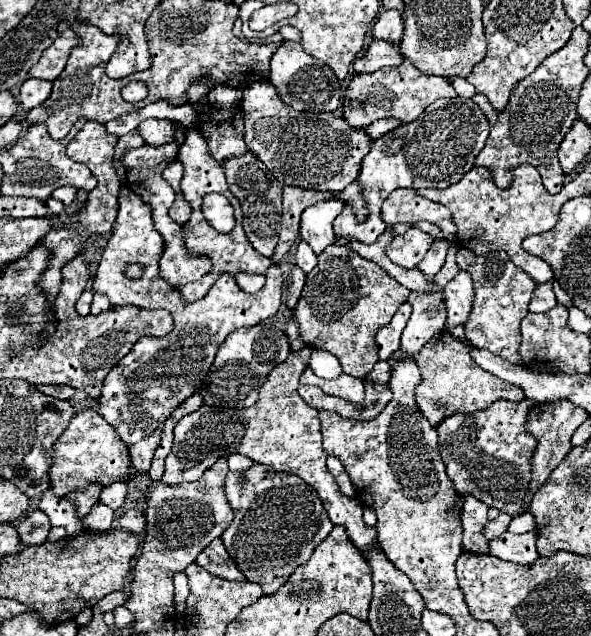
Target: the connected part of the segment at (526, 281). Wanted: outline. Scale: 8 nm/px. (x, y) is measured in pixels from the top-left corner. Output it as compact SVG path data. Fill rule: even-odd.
M459 249L456 263L462 267L461 270L468 267L474 281L474 305L464 325L466 339L474 347L486 349L508 363L520 363L520 321L528 315L528 303L536 283L528 273L522 273L522 269L516 267L504 251L490 251L477 256L470 249Z

